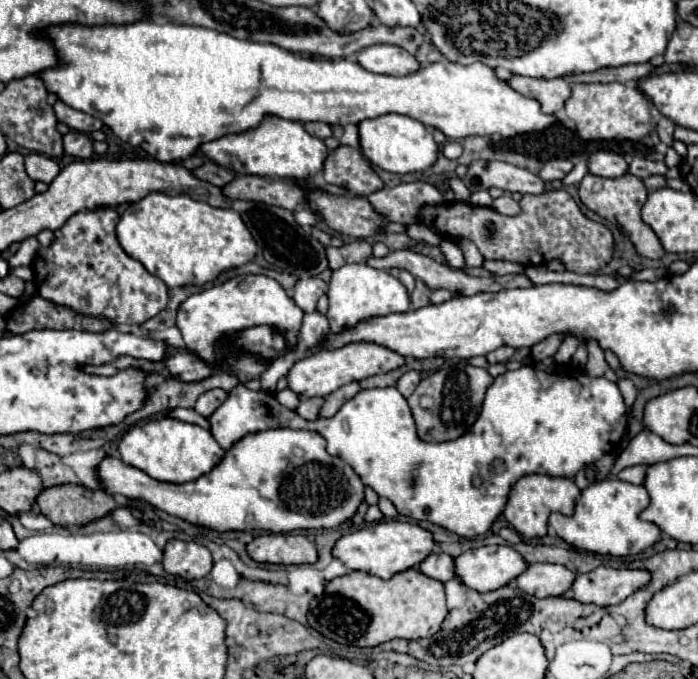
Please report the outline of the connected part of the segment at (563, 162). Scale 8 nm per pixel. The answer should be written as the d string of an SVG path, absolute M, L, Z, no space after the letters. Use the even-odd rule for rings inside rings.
M553 158L544 164L544 168L540 170L540 178L544 182L550 180L562 180L570 170L574 168L574 164L569 159Z

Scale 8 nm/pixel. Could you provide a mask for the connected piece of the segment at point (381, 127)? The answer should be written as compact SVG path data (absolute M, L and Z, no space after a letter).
M386 114L380 118L364 120L358 126L360 130L360 146L366 158L382 170L394 174L410 174L410 172L426 172L438 160L438 144L434 142L432 134L426 126L414 118L402 114Z

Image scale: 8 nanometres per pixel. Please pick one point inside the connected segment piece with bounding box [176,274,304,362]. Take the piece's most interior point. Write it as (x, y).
(244, 301)

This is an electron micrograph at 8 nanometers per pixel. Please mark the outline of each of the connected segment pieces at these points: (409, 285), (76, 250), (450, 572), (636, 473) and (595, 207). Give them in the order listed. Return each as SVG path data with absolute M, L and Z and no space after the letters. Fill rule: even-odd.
M390 270L390 274L396 276L396 278L406 286L406 290L408 290L410 294L414 292L414 276L412 276L410 272L406 272L406 270Z
M96 208L90 212L78 212L68 222L56 230L56 240L52 246L42 248L34 260L36 270L36 284L38 294L42 298L48 298L50 302L56 302L60 306L70 306L76 312L88 314L88 316L106 316L114 324L142 324L148 318L156 316L160 310L166 308L168 302L168 288L160 278L148 274L140 262L130 258L116 238L116 224L118 224L118 212L112 208Z
M434 552L430 554L422 564L420 564L420 570L434 578L434 580L440 580L440 582L448 582L448 580L454 580L458 578L456 576L456 564L454 564L454 558L450 554L444 554L444 552Z
M630 466L630 468L624 468L618 478L622 482L630 482L630 484L642 484L644 482L644 474L646 474L646 466Z
M586 174L578 186L578 196L582 200L582 204L586 208L590 208L592 212L596 212L598 216L606 218L608 222L618 222L624 230L624 234L632 240L634 248L638 250L640 256L646 256L646 258L662 258L664 256L664 248L658 240L658 236L654 234L654 230L650 226L646 226L640 218L640 208L644 206L646 202L646 188L642 184L640 178L636 178L634 174L626 174L622 178L600 178L600 176L594 176L594 174Z

